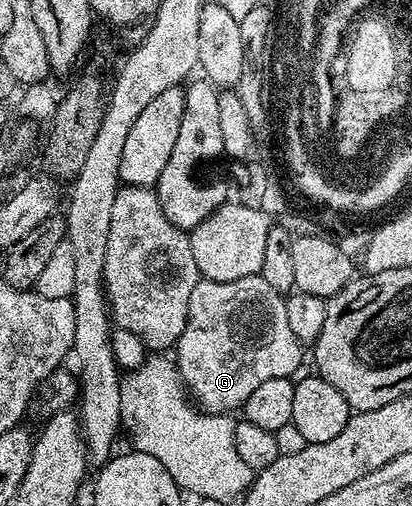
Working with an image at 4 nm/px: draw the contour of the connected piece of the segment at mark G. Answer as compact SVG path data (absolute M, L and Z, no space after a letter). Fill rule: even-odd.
M259 275L247 277L246 279L234 279L230 283L218 283L217 281L200 280L194 287L193 293L190 294L190 307L188 308L188 322L182 331L182 335L176 340L174 346L174 360L180 369L180 375L184 380L184 388L190 394L191 400L195 402L201 410L207 413L231 414L236 409L239 410L250 399L252 394L261 383L266 383L266 379L282 379L283 377L292 377L295 369L300 365L300 352L302 346L300 340L294 335L294 330L290 328L290 322L286 315L286 297L285 294L274 291L266 279Z

